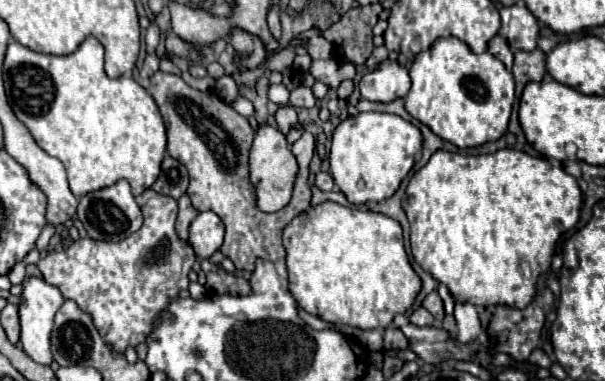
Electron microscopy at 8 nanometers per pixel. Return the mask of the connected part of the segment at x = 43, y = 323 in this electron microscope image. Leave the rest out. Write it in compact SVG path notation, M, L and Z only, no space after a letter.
M32 276L22 290L22 302L20 302L20 326L22 326L22 334L20 334L20 344L24 348L24 352L36 360L38 364L52 364L52 352L50 352L50 332L52 332L52 322L54 322L54 314L58 312L58 308L62 306L64 298L60 294L58 288L46 284L42 278Z

